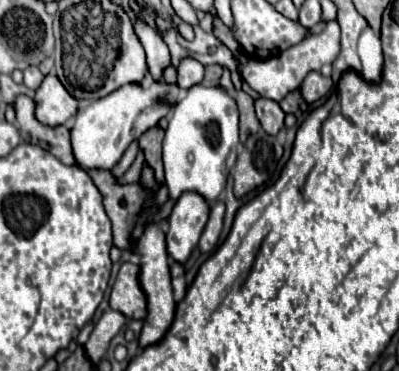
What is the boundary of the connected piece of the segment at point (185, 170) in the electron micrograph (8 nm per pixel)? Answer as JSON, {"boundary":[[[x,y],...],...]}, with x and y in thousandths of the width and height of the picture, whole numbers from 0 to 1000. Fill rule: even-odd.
{"boundary":[[[479,235],[464,261],[439,283],[434,310],[424,321],[424,342],[414,348],[409,375],[409,439],[414,439],[414,493],[424,509],[424,536],[398,566],[356,588],[338,606],[328,650],[341,650],[373,601],[398,601],[414,633],[424,623],[421,585],[439,542],[464,515],[499,520],[519,547],[549,536],[564,482],[569,482],[569,423],[599,391],[599,299],[589,267],[559,235]]]}

